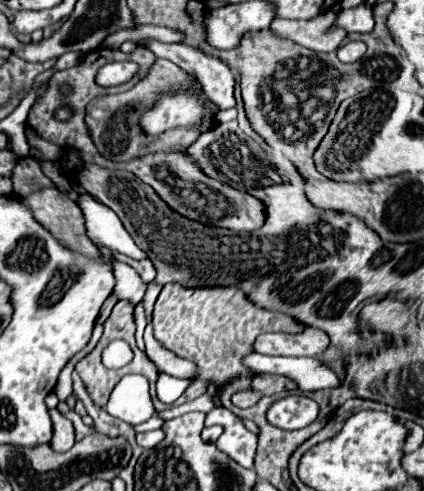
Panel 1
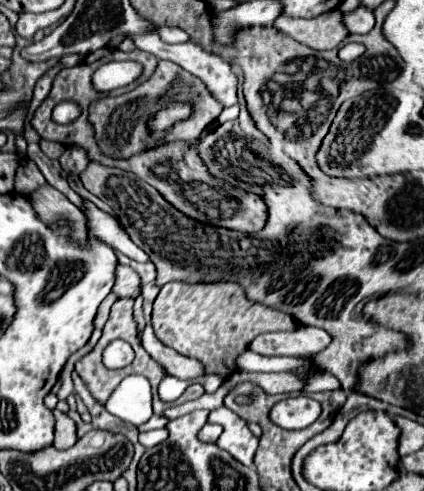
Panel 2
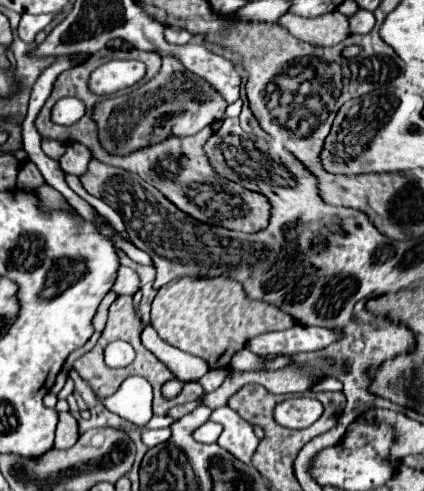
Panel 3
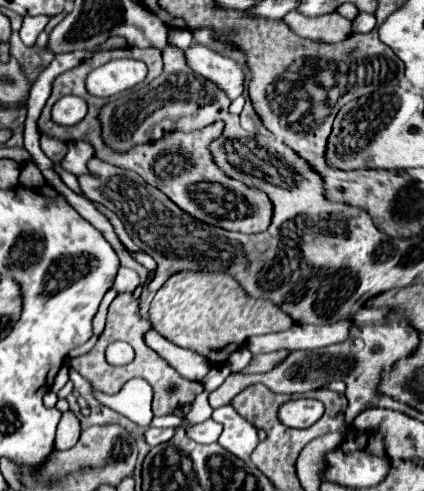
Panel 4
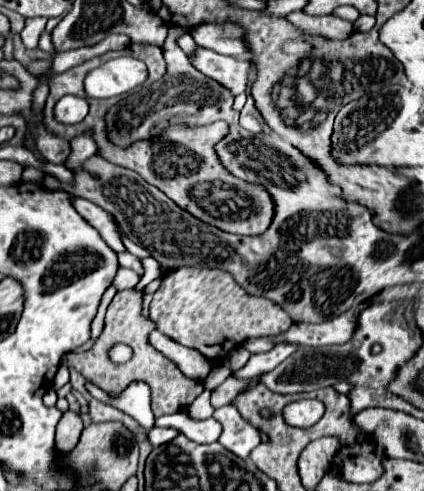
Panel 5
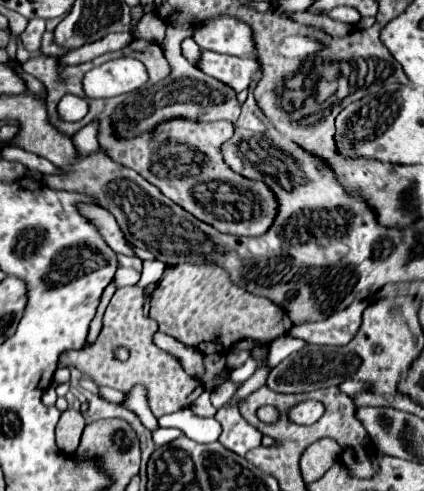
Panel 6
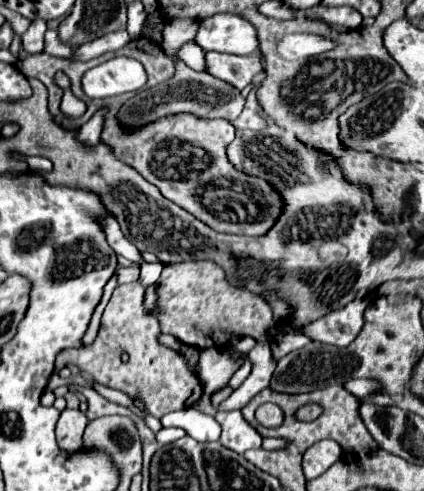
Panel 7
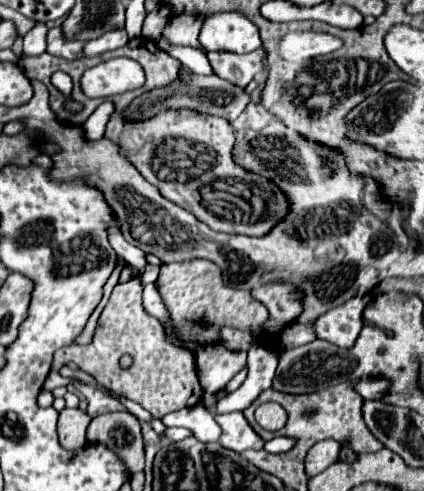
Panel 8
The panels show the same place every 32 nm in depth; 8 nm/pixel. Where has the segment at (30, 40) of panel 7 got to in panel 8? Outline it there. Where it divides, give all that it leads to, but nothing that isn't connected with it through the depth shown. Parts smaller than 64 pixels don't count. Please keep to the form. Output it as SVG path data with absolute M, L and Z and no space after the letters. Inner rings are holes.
M36 22L36 26L24 34L24 54L26 56L40 56L46 52L46 24Z

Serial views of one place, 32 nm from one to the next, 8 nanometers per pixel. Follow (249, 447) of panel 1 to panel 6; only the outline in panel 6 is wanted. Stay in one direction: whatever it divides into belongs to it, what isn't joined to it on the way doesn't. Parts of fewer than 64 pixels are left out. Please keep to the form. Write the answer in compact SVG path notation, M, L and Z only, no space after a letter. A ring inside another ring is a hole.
M222 406L214 418L222 426L222 434L218 442L224 448L236 452L238 456L246 456L252 448L260 446L262 434L240 416L236 406Z

